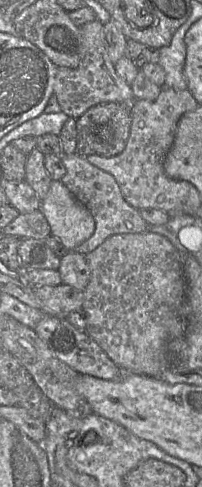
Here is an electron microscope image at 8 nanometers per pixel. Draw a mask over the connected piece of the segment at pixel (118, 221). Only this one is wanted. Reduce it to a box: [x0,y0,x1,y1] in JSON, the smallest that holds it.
[60,154,149,255]

